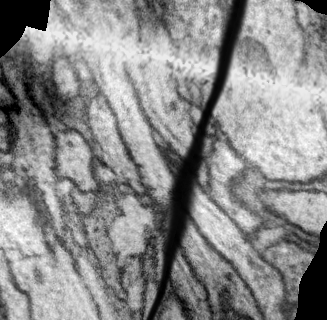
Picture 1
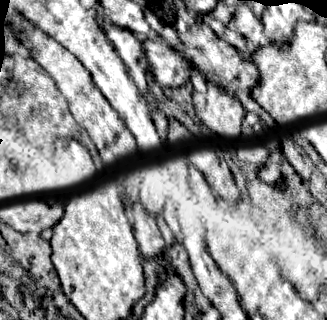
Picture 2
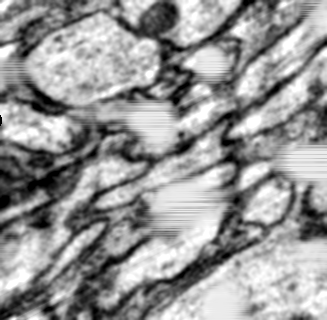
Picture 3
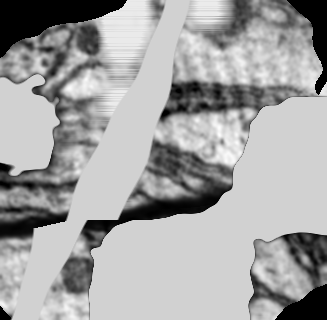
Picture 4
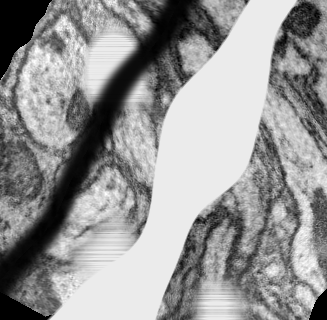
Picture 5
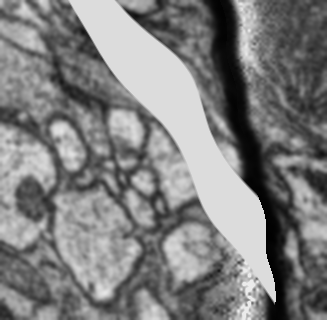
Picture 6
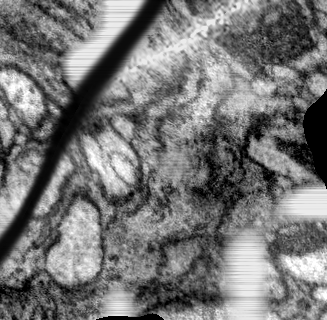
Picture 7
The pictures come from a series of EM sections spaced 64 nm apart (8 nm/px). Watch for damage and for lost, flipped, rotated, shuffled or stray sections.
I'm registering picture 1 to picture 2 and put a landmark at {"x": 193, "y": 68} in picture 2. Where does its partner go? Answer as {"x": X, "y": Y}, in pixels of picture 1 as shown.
{"x": 42, "y": 113}

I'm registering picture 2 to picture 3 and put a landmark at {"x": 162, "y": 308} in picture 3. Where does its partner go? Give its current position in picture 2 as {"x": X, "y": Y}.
{"x": 318, "y": 155}

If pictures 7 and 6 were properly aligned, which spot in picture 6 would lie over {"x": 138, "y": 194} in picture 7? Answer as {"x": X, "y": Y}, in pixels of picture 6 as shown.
{"x": 216, "y": 264}

